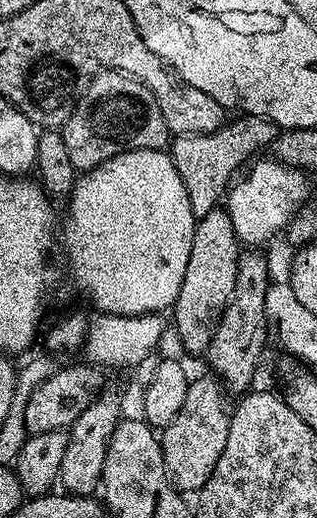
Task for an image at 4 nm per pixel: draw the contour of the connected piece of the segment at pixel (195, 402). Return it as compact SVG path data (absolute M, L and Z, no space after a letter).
M212 374L190 379L187 398L179 414L160 433L161 453L169 482L182 494L200 493L201 487L211 478L223 446L227 446L227 430L231 415L231 400L220 380Z

